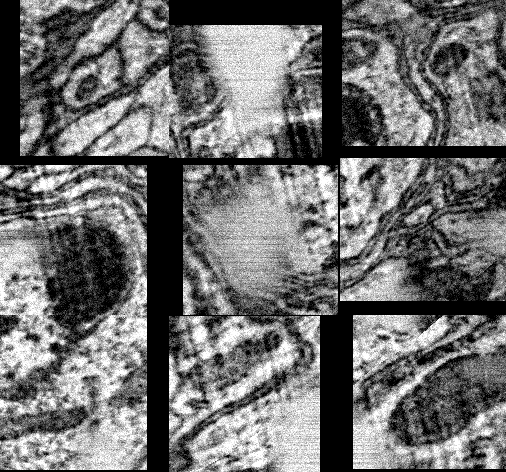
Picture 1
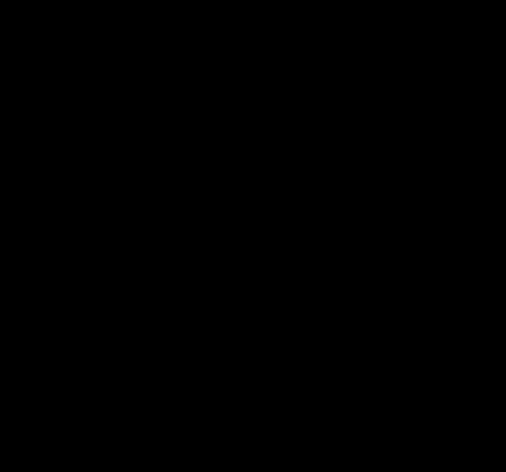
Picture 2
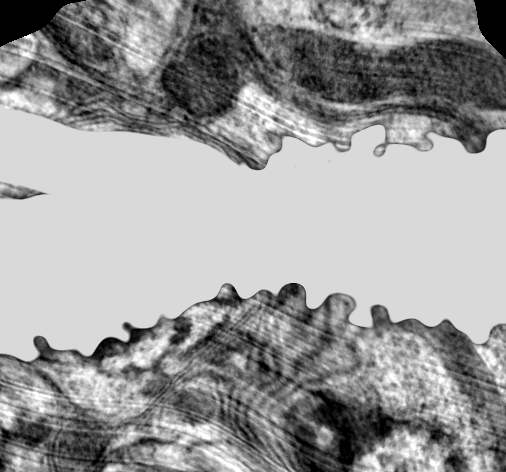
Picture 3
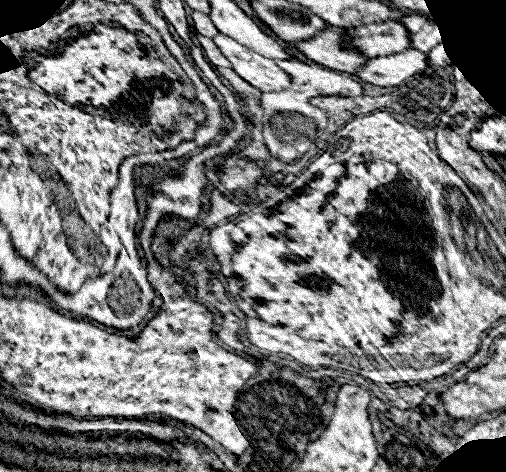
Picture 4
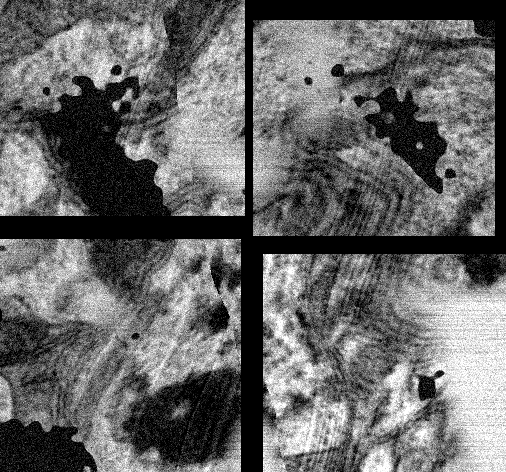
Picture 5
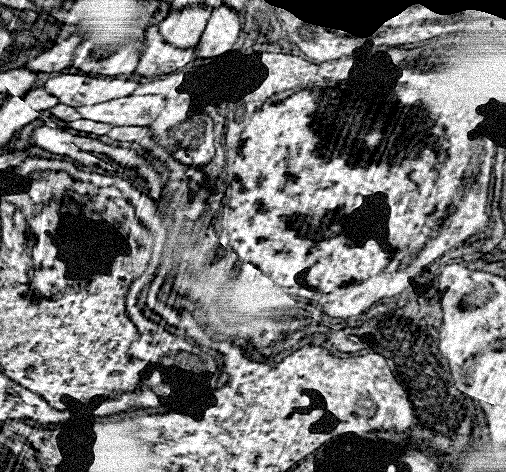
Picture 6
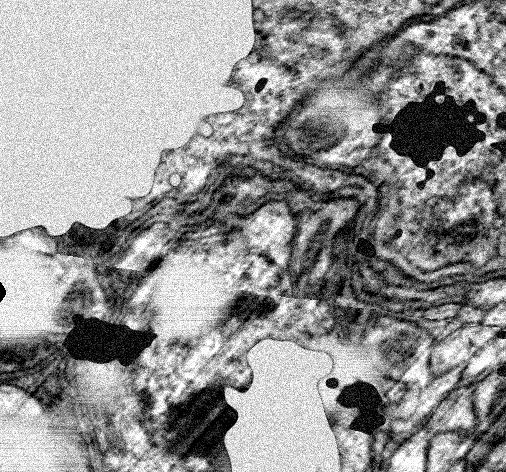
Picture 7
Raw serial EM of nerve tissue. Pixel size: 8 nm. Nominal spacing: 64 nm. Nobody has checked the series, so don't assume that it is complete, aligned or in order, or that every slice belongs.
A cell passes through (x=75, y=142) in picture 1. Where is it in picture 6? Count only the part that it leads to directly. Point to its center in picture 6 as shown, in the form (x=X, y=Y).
(x=74, y=90)

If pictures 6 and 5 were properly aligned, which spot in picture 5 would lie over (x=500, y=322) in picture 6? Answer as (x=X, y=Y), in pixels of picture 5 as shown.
(x=39, y=279)

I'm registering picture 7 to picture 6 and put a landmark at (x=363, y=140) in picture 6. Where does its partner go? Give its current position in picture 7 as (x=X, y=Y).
(x=223, y=410)

